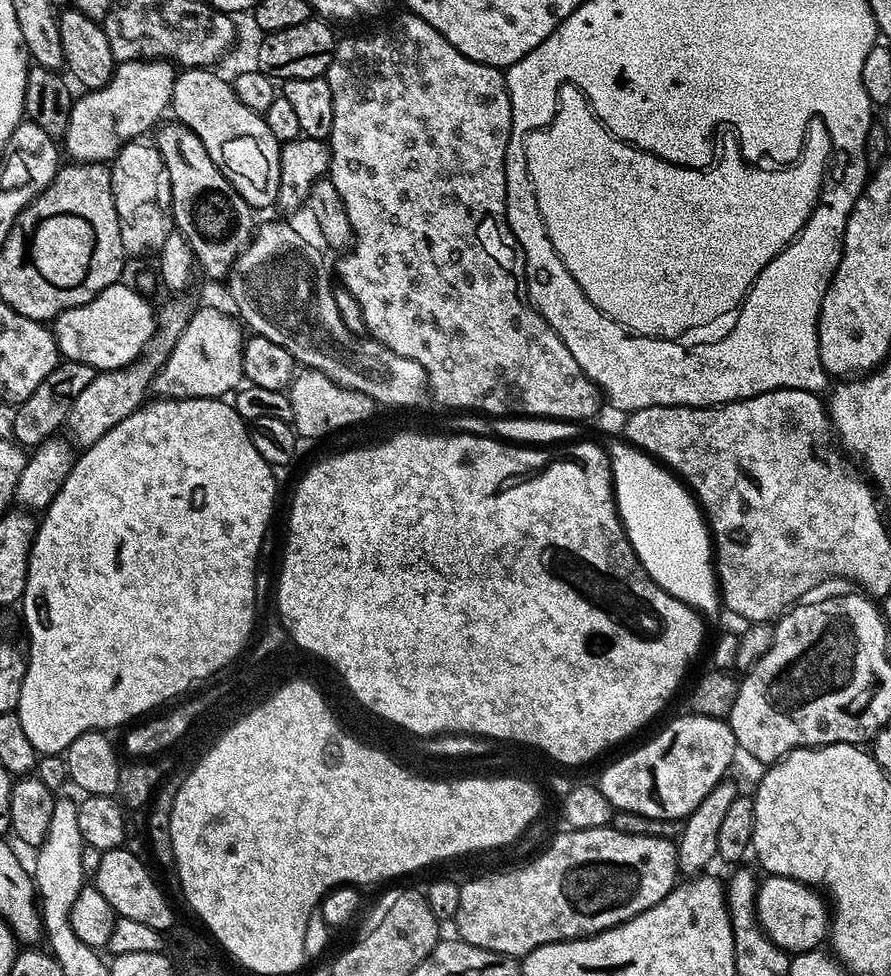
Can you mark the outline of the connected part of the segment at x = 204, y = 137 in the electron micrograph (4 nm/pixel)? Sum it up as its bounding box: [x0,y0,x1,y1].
[170,68,281,210]

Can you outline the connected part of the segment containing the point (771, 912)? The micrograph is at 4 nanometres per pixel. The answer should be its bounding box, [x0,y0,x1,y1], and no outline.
[756,875,830,954]

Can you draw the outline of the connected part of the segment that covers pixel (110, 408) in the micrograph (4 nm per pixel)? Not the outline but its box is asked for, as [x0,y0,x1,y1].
[66,298,190,449]

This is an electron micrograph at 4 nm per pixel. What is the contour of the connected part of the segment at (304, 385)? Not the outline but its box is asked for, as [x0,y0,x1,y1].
[286,371,378,437]

